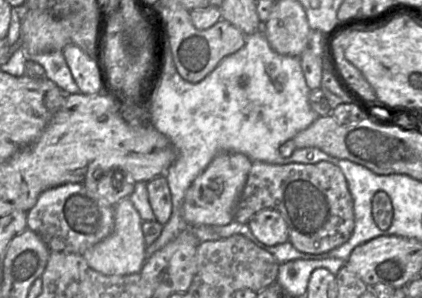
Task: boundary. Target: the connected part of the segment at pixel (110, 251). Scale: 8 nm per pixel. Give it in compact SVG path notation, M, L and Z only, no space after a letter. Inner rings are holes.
M129 199L120 201L114 208L114 227L109 236L87 249L83 258L95 271L103 275L130 275L139 273L146 261L146 245L138 211Z

